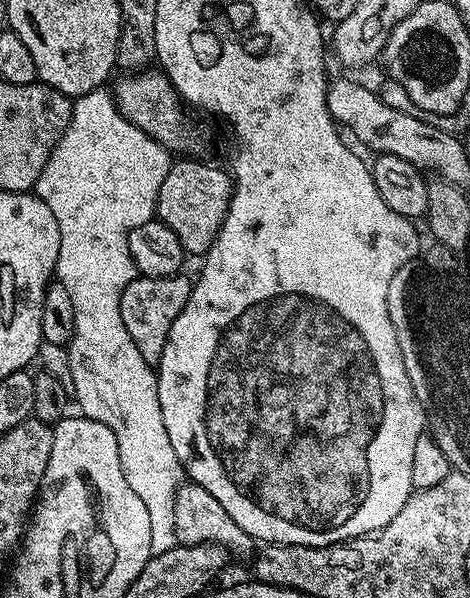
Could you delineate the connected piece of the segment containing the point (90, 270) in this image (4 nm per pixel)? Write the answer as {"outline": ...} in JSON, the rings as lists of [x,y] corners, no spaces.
{"outline":[[[103,87],[101,89],[93,89],[88,91],[84,95],[73,98],[72,104],[70,106],[70,122],[68,127],[64,131],[64,135],[60,139],[60,143],[56,143],[56,147],[52,151],[52,155],[48,159],[48,163],[44,163],[44,171],[40,171],[40,179],[35,183],[33,192],[42,200],[47,207],[52,210],[52,219],[60,227],[60,251],[56,254],[58,258],[58,268],[56,270],[56,280],[60,283],[64,283],[64,288],[68,290],[68,296],[72,298],[72,307],[76,307],[76,331],[74,332],[74,337],[71,339],[68,346],[68,352],[70,354],[70,370],[72,371],[72,383],[74,388],[72,390],[73,400],[76,402],[78,400],[78,405],[82,408],[80,411],[82,417],[87,417],[88,419],[96,419],[96,423],[104,423],[104,427],[108,427],[108,431],[112,431],[112,435],[116,435],[116,447],[120,447],[120,467],[124,471],[124,479],[128,479],[128,487],[132,487],[132,491],[136,491],[136,496],[142,500],[144,503],[144,508],[148,511],[148,520],[152,526],[152,547],[150,548],[151,554],[163,553],[169,549],[173,549],[175,545],[178,544],[176,535],[176,491],[178,490],[179,485],[183,484],[184,481],[184,470],[180,459],[176,459],[176,451],[172,451],[172,443],[168,440],[168,431],[164,431],[164,415],[160,412],[160,395],[158,394],[158,375],[155,369],[155,366],[149,365],[148,362],[144,359],[144,355],[140,355],[139,349],[136,348],[136,343],[132,343],[132,335],[128,335],[128,327],[124,327],[124,319],[120,319],[120,295],[124,295],[124,287],[128,287],[128,283],[132,283],[136,276],[136,270],[134,268],[134,260],[130,254],[130,248],[128,247],[128,239],[130,238],[130,233],[136,227],[140,227],[144,223],[155,220],[157,211],[158,211],[158,196],[160,195],[160,187],[164,183],[164,175],[168,175],[172,164],[171,154],[164,148],[163,145],[159,143],[156,139],[152,139],[140,127],[136,127],[128,118],[126,118],[120,110],[118,110],[118,105],[114,102],[114,94],[109,88]]]}

